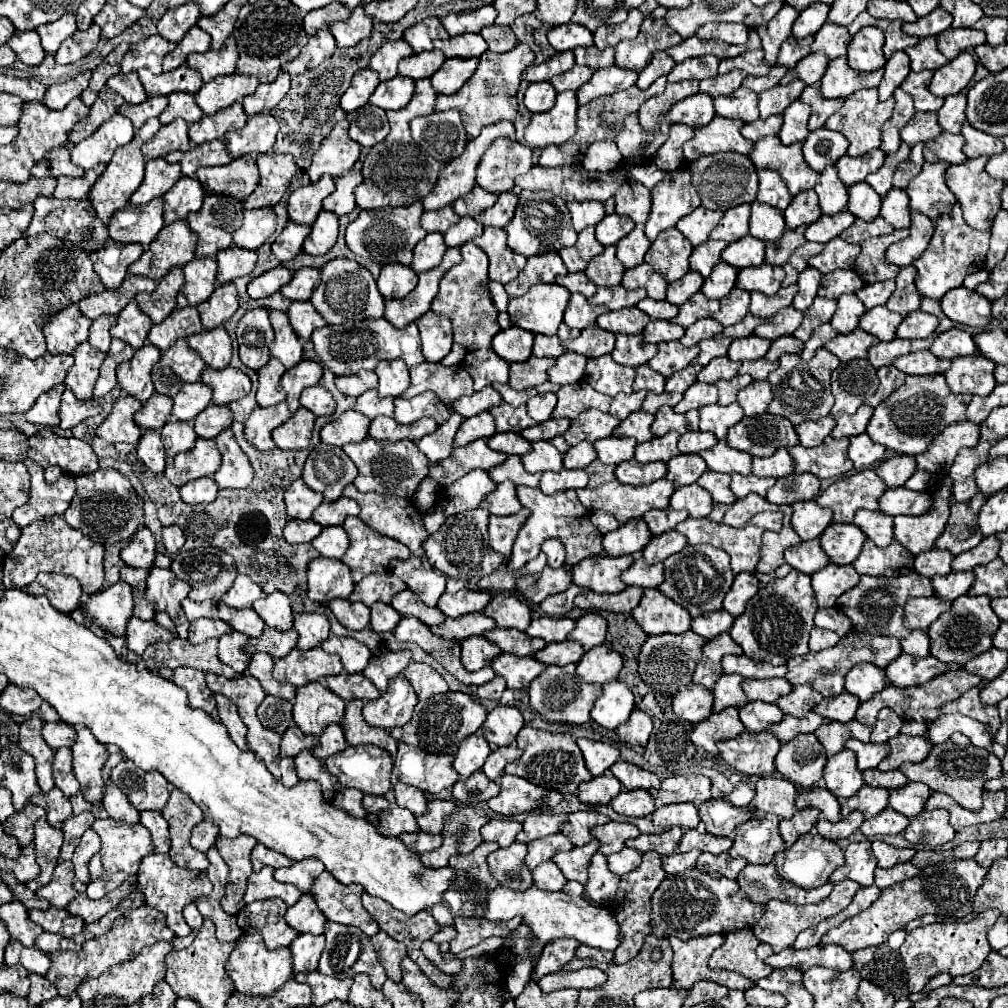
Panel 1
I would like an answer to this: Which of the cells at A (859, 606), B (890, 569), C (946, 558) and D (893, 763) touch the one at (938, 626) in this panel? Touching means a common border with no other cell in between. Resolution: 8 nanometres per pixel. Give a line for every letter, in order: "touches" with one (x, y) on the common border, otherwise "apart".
A: touches (929, 642)
B: apart
C: apart
D: apart

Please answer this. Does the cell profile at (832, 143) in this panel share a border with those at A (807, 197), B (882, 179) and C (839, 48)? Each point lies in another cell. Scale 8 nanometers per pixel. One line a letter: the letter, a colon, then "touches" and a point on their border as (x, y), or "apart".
A: apart
B: apart
C: apart

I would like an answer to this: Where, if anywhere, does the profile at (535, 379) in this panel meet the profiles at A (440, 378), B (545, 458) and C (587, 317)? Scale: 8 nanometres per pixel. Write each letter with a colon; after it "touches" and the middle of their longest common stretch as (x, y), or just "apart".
A: apart
B: apart
C: apart

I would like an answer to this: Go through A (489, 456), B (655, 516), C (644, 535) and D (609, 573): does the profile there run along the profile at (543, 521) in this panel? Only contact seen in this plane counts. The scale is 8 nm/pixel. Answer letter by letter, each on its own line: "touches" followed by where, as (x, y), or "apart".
A: apart
B: apart
C: touches (601, 544)
D: touches (587, 556)

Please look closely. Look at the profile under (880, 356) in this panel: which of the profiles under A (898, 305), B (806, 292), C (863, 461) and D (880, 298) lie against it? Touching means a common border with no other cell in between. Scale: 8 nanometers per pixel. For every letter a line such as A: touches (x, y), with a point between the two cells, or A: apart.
A: apart
B: apart
C: apart
D: apart

